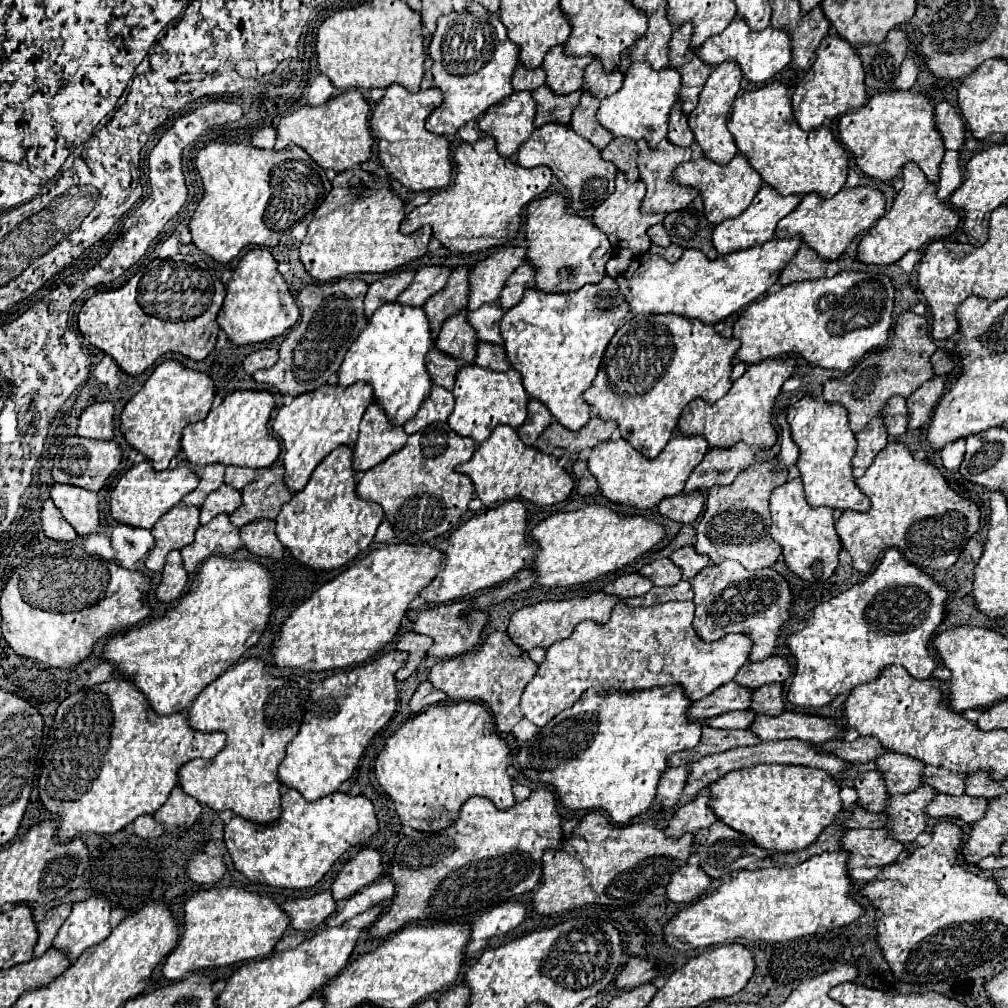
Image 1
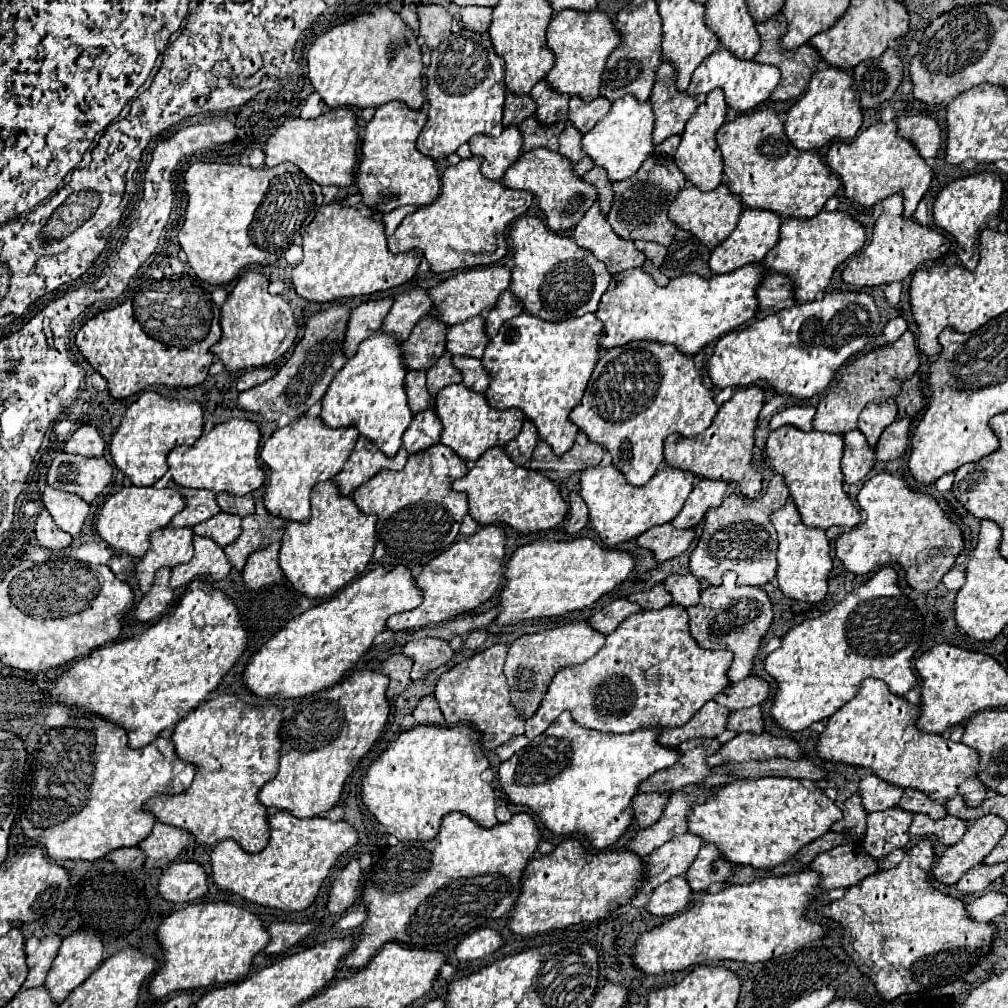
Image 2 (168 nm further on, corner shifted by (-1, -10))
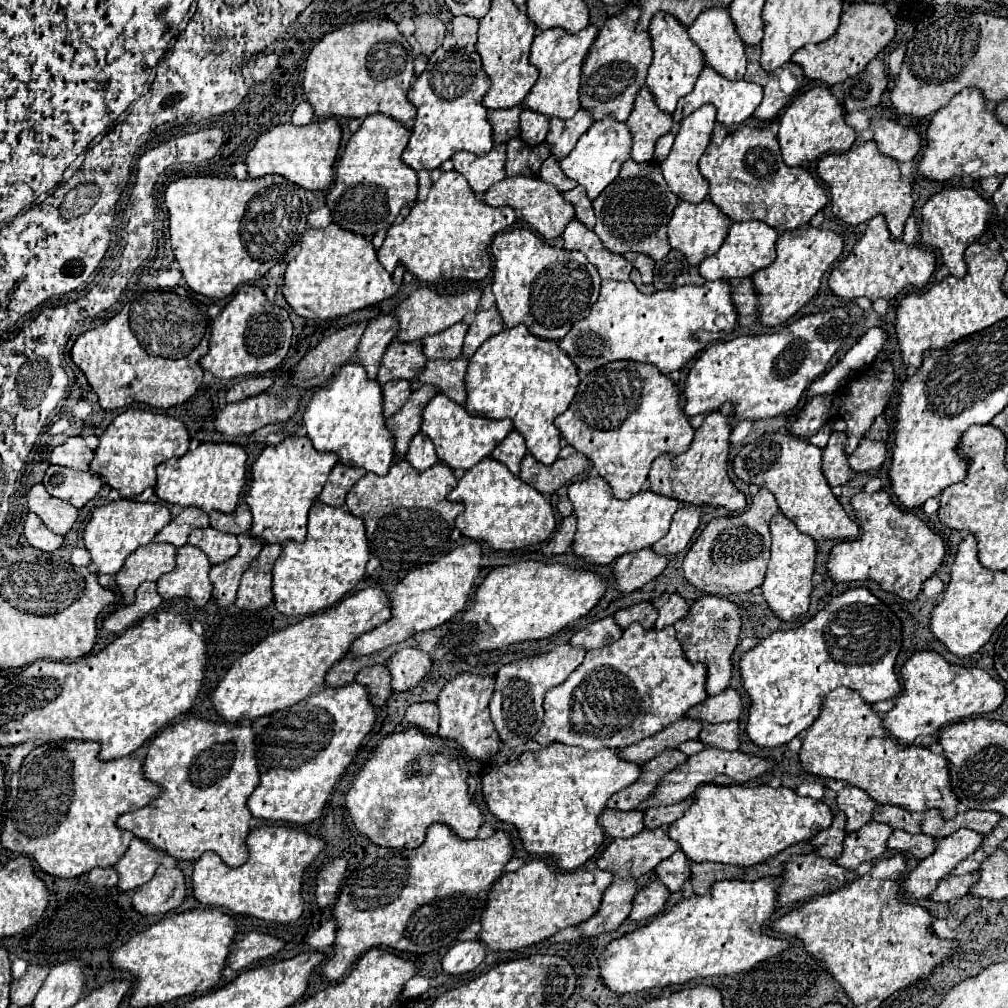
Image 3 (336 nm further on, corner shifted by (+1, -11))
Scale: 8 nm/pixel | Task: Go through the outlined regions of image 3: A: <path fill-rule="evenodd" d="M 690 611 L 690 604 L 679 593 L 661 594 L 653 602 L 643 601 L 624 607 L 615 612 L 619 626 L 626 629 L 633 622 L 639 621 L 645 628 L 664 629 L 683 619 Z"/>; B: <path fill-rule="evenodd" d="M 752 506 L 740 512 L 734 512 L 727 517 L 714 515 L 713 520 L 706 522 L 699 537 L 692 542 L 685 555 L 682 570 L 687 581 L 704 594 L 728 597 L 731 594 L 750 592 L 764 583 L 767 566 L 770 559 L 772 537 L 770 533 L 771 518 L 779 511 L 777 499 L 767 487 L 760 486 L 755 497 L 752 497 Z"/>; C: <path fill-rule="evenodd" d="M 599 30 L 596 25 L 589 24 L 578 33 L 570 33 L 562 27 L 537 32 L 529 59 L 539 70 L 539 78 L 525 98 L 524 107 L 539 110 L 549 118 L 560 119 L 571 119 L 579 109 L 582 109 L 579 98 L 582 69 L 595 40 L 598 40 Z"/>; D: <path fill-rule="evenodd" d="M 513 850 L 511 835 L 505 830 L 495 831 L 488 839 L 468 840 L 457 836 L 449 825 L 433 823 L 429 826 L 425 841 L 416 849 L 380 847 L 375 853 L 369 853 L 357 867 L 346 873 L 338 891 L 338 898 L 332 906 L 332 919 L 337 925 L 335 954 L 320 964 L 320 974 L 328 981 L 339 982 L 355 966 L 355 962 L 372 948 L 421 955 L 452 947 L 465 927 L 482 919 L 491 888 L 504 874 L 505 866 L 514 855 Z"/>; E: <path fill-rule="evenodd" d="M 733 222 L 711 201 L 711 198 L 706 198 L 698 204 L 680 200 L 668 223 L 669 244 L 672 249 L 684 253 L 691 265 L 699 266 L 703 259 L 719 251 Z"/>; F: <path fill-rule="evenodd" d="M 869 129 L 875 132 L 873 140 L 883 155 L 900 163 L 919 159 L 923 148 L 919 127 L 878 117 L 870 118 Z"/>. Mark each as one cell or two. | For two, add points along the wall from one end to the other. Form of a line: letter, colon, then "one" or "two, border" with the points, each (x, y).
A: two, border (652, 602), (658, 610), (654, 626)
B: one
C: one
D: one
E: one
F: one

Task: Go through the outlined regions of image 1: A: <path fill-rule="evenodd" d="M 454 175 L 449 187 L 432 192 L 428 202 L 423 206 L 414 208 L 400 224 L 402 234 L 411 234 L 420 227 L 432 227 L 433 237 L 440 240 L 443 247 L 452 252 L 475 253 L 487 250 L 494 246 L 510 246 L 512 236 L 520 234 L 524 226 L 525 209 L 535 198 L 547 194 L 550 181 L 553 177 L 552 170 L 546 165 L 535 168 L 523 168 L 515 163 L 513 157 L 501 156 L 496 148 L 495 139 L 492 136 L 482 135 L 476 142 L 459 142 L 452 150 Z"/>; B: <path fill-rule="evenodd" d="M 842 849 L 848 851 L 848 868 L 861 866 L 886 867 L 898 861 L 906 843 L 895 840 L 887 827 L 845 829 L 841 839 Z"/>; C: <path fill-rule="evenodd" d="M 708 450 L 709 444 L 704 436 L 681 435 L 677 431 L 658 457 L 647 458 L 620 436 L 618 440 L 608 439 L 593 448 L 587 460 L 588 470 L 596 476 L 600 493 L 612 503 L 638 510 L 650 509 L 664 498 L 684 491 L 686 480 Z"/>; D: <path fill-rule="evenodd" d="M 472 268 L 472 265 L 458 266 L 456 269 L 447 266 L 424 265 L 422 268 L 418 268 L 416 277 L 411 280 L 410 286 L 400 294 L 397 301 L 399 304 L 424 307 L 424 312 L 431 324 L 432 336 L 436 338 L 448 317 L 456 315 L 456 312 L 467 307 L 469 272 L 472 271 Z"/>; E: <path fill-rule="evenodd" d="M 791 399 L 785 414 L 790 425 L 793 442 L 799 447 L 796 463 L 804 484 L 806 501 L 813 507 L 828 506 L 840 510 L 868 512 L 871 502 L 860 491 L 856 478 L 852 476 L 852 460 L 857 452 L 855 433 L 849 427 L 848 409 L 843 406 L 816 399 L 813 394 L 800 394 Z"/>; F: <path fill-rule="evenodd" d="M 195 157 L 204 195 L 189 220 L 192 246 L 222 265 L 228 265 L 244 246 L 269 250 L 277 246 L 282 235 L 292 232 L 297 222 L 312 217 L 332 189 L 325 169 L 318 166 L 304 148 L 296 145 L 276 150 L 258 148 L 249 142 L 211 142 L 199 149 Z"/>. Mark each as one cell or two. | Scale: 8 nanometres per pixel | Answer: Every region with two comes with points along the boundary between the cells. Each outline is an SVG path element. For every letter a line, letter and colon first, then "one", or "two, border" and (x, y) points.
A: one
B: one
C: one
D: two, border (453, 269), (444, 286), (436, 291), (423, 306)
E: one
F: one

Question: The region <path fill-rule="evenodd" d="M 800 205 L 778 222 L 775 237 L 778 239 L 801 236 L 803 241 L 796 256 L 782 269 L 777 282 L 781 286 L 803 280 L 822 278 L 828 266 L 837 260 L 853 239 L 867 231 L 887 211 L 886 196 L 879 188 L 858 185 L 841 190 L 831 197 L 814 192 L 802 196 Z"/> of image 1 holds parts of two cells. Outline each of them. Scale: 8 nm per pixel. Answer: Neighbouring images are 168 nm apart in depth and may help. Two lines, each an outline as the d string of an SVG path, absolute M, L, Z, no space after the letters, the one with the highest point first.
M858 185L842 189L831 197L823 197L816 192L802 197L800 205L778 222L775 237L784 239L801 236L807 247L816 250L822 258L832 261L843 254L857 235L874 226L888 209L884 192L872 186Z
M802 243L796 256L782 269L777 282L786 286L797 281L822 278L830 264L833 264L832 260L822 258L816 250Z

